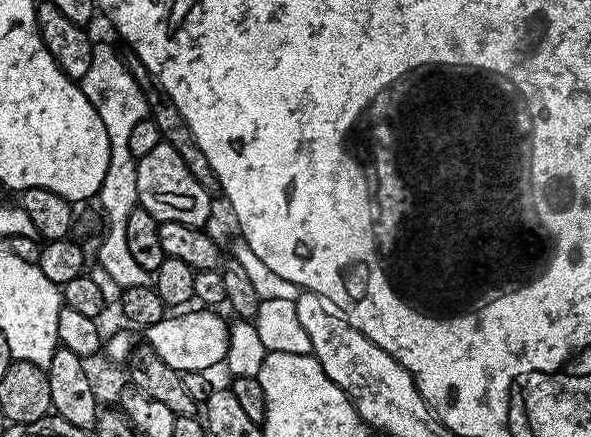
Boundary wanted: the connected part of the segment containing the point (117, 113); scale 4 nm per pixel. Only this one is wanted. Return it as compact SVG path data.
M99 41L95 45L92 64L80 80L80 85L84 96L88 96L92 108L96 108L96 116L104 120L104 129L108 131L110 141L106 177L111 183L118 182L122 178L122 158L124 159L124 148L128 144L128 132L132 132L132 127L140 124L140 120L148 116L146 97L142 94L140 84L126 67L123 55L121 53L118 55L106 42Z

